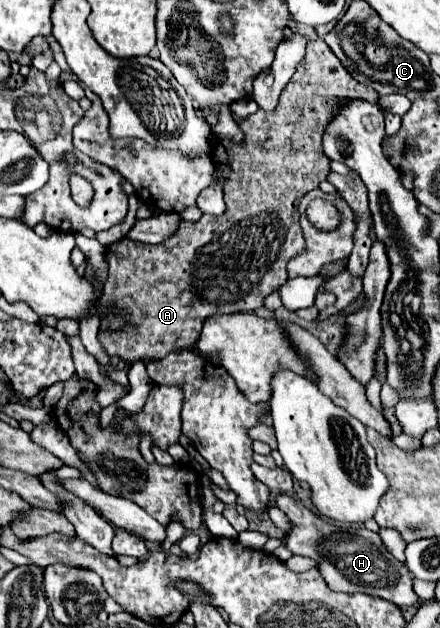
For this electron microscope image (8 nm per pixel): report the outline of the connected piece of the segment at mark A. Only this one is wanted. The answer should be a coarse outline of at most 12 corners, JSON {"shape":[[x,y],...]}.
{"shape":[[322,40],[276,110],[218,138],[222,216],[106,246],[100,332],[132,366],[262,308],[304,250],[334,108],[378,94]]}

